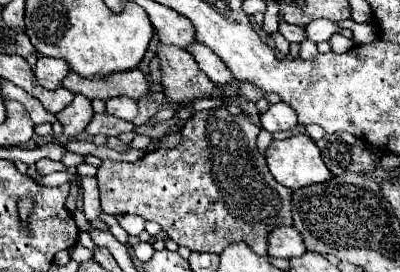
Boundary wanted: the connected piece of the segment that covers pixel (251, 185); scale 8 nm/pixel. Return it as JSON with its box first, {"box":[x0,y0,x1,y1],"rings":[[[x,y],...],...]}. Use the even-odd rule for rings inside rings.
{"box":[96,106,294,256],"rings":[[[224,106],[196,112],[182,128],[184,142],[178,150],[152,150],[134,164],[102,160],[96,174],[102,210],[114,216],[138,214],[144,220],[154,220],[178,246],[186,246],[192,252],[220,254],[232,242],[246,242],[256,254],[266,256],[268,234],[280,226],[292,226],[294,220],[292,190],[276,182],[270,174],[264,156],[256,148],[258,132],[260,128],[244,114],[232,116]]]}

